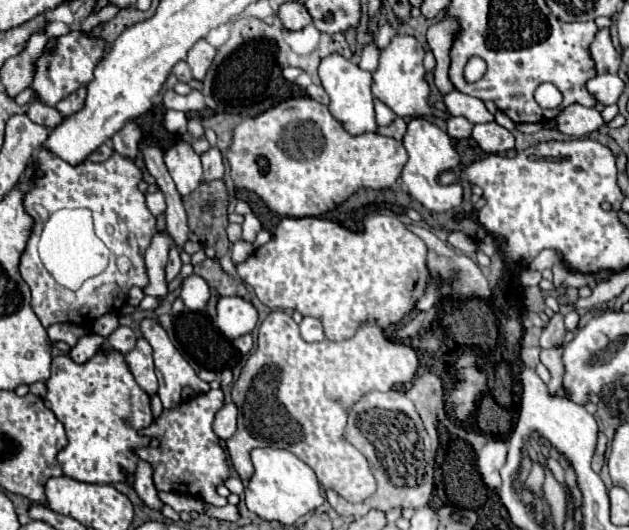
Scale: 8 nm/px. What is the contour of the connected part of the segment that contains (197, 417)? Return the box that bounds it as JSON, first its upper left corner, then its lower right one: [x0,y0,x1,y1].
[138,389,230,507]

